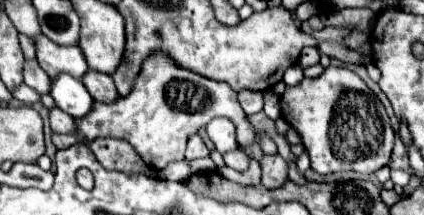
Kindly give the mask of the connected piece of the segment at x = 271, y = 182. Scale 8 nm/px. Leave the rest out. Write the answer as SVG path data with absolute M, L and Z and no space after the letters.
M263 156L261 160L261 170L263 170L263 186L265 188L281 188L285 182L287 182L287 172L289 172L289 166L287 162L281 158L281 156Z

